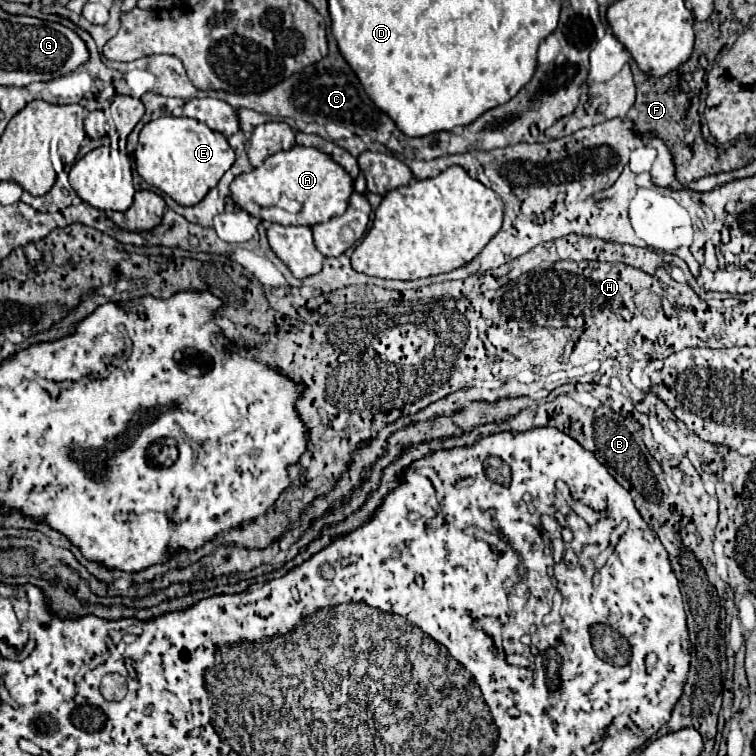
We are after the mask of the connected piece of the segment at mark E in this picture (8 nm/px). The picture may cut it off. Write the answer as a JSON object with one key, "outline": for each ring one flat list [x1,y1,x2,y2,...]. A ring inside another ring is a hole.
{"outline":[[163,116,151,120,139,132,139,144,133,152,137,174,181,206,199,204,205,194,217,186,221,176,235,162,235,152,221,132,211,130,193,118]]}

